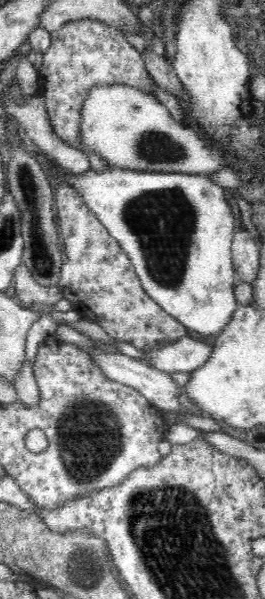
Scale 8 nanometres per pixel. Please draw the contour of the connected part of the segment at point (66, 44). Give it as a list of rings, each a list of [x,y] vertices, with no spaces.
[[[82,19],[69,21],[68,24],[62,25],[61,28],[51,32],[51,44],[49,48],[42,53],[44,63],[40,65],[40,86],[44,89],[44,101],[47,114],[53,128],[54,133],[58,135],[58,139],[64,140],[66,144],[81,151],[80,141],[80,109],[83,108],[83,101],[86,99],[90,87],[100,84],[122,83],[134,88],[140,88],[144,92],[154,96],[157,99],[152,88],[152,77],[149,70],[146,69],[145,62],[141,53],[135,48],[122,34],[114,31],[114,28],[107,27],[104,23],[99,23],[94,19]]]

